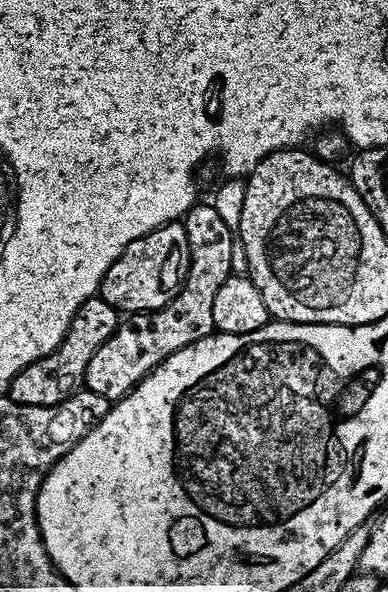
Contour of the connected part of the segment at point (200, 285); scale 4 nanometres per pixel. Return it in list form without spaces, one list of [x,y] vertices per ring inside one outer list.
[[[196,204],[185,215],[187,239],[191,249],[191,264],[187,268],[187,279],[183,289],[175,298],[171,298],[160,310],[131,312],[120,321],[113,336],[97,348],[89,368],[85,368],[83,386],[105,396],[108,403],[114,404],[134,390],[146,374],[156,370],[173,352],[216,333],[213,324],[213,299],[216,298],[221,284],[232,277],[231,261],[236,235],[221,220],[214,204]]]

